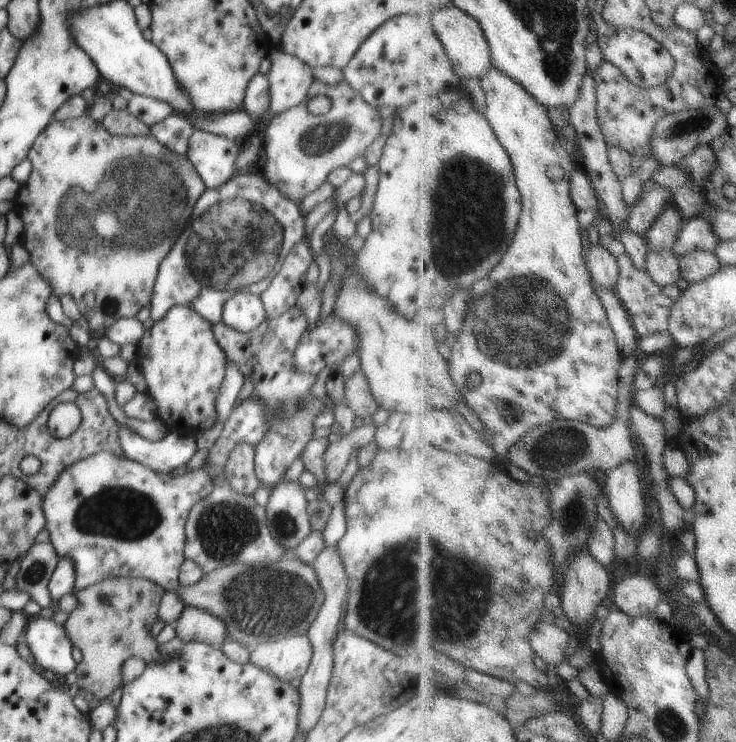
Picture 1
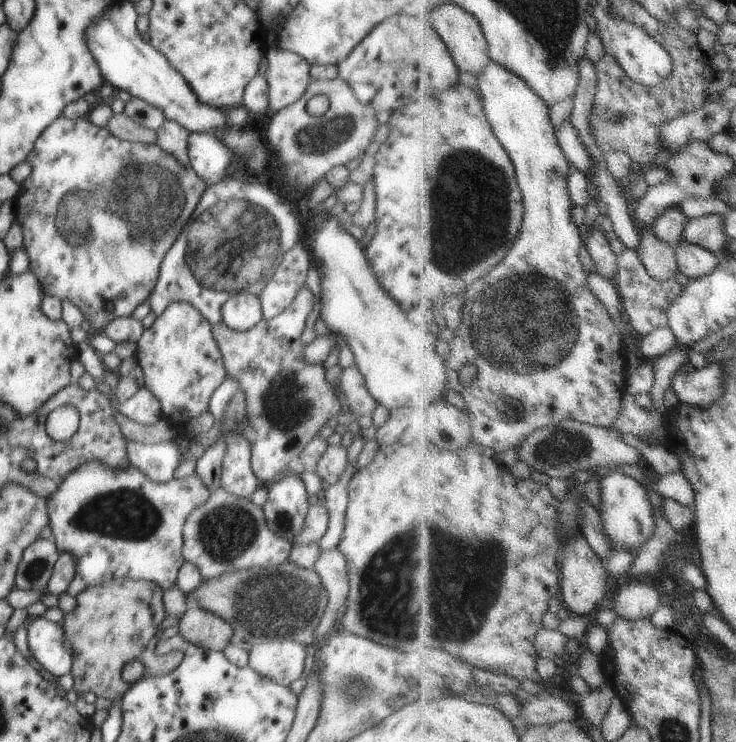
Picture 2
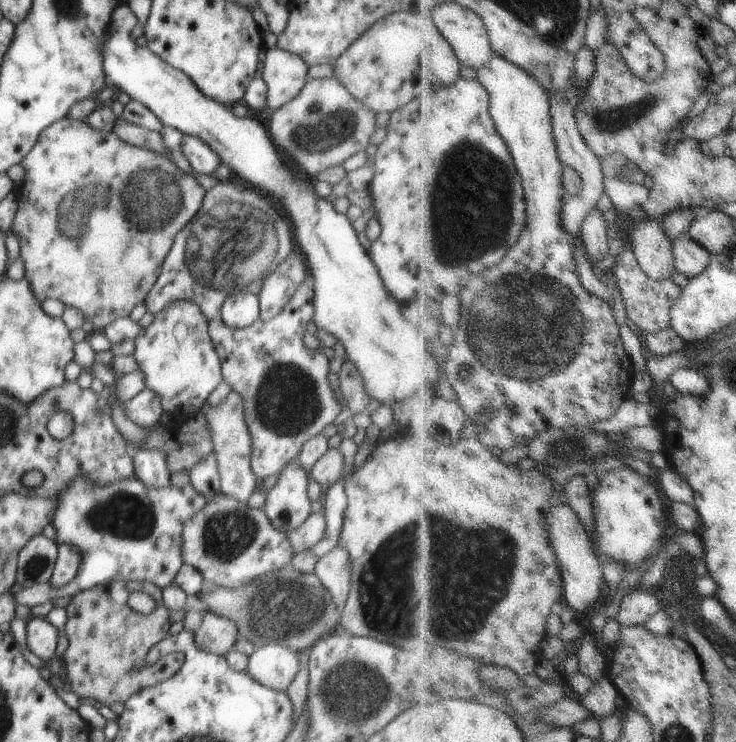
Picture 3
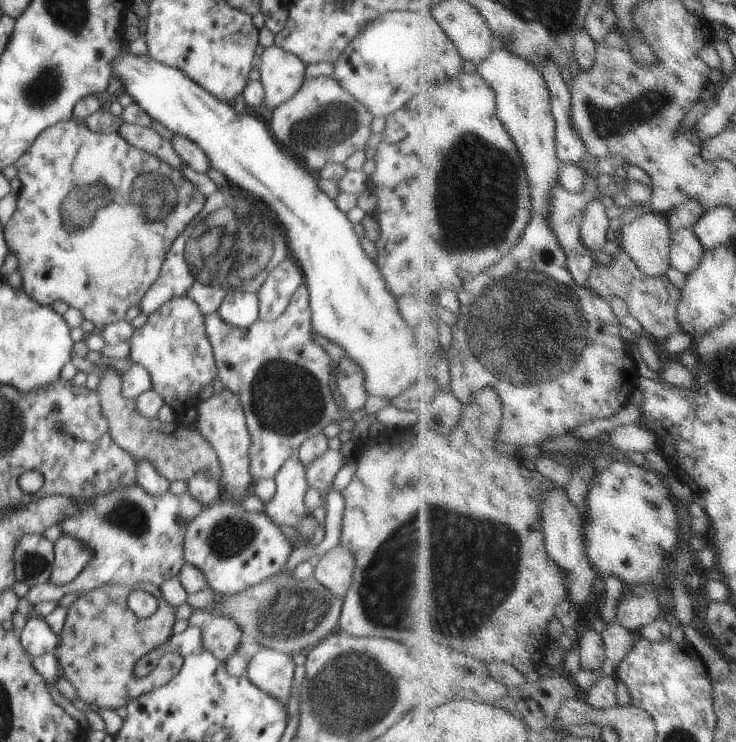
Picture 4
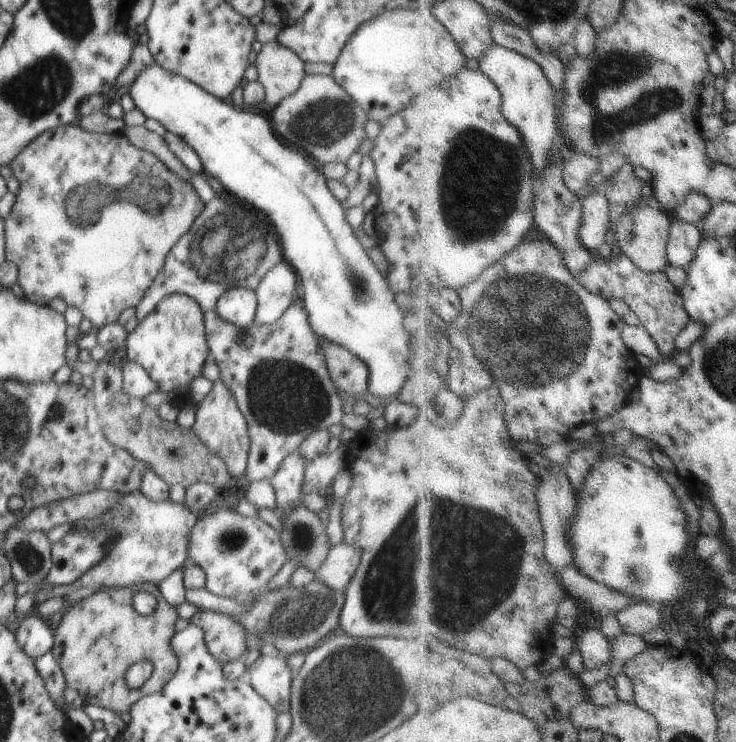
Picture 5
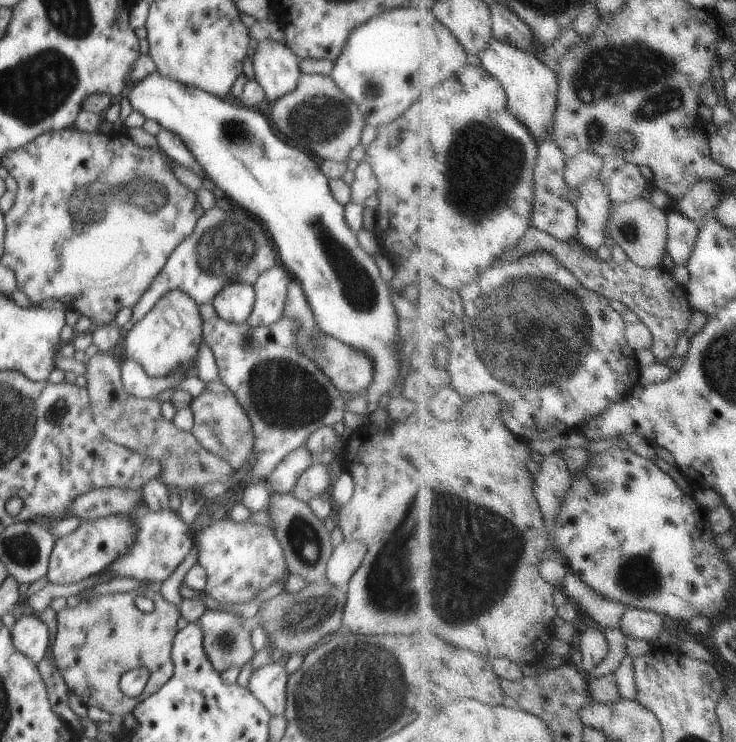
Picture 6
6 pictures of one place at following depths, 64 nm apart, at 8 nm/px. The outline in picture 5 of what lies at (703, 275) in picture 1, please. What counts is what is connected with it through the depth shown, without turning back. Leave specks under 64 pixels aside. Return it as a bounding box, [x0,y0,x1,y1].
[669,214,703,272]

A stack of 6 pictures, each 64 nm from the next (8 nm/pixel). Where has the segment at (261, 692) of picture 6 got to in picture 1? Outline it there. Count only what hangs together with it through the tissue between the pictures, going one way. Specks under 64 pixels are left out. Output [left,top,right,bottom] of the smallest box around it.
[249,633,312,682]

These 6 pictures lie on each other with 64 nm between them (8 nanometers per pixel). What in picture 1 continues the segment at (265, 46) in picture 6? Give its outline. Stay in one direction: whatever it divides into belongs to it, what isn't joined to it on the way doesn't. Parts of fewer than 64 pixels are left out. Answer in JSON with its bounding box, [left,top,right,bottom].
[266,45,315,115]

